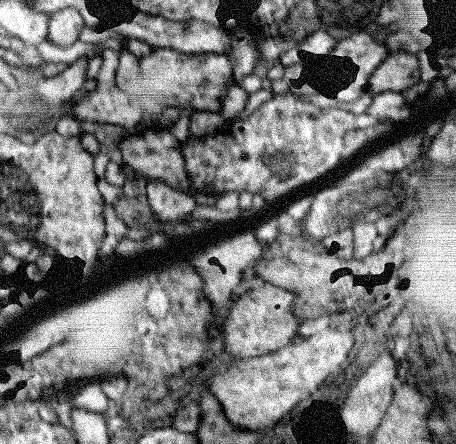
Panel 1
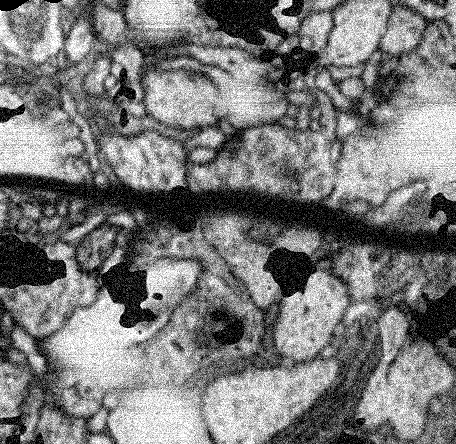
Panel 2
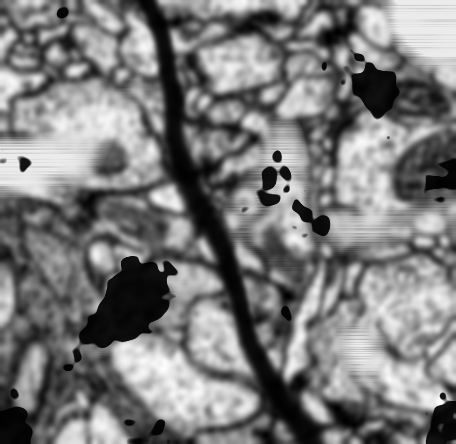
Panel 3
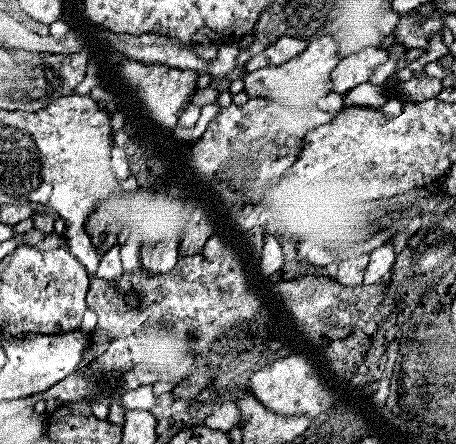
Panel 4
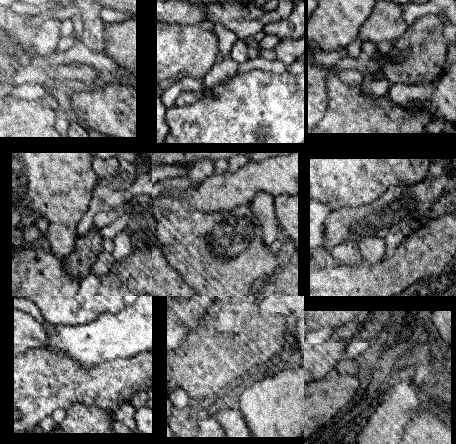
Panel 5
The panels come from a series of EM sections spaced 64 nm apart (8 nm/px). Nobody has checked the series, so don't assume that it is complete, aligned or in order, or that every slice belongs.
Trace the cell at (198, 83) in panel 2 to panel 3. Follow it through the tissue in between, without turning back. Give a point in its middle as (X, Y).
(243, 61)

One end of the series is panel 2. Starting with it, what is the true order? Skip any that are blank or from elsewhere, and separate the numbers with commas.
2, 5, 1, 4, 3

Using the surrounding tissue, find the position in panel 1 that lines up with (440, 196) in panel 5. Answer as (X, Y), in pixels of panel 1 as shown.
(433, 174)

